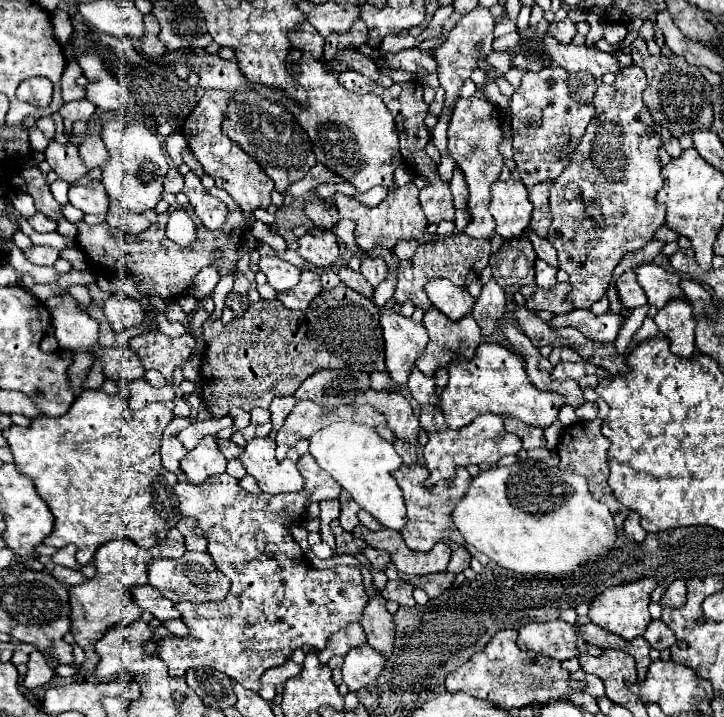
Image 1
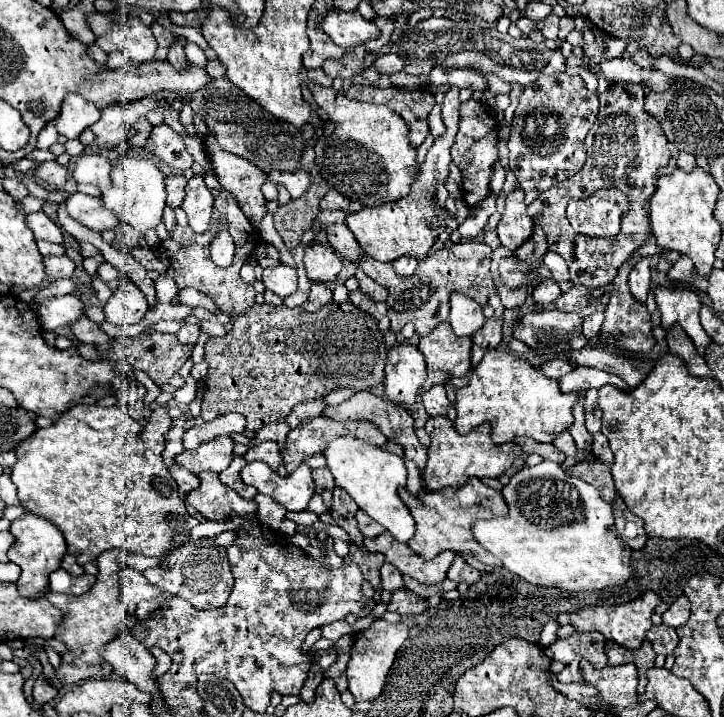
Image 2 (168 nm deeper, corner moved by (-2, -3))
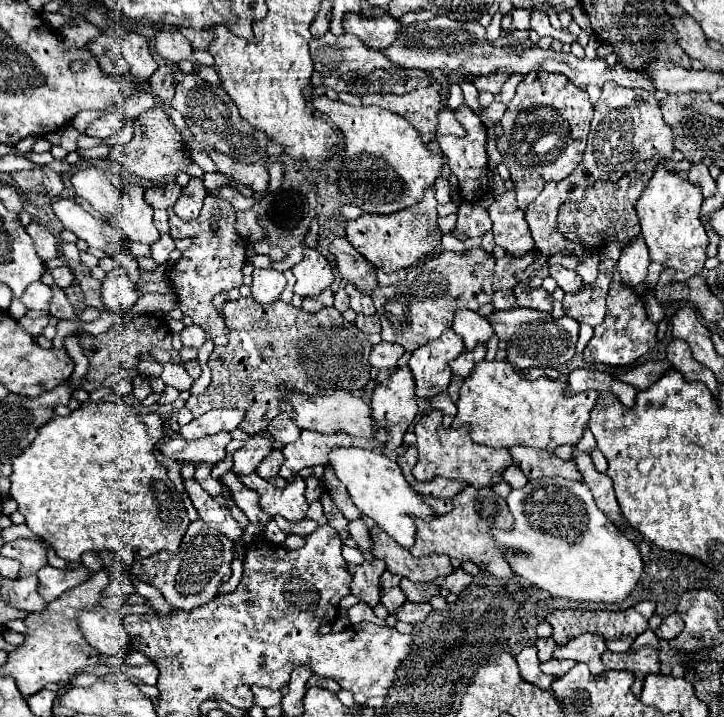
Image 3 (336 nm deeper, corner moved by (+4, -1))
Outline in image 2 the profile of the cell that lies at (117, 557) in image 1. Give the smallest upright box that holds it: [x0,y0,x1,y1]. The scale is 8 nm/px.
[48,549,124,685]

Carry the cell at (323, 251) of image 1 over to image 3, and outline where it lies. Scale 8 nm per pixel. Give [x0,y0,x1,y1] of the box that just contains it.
[292,247,334,297]

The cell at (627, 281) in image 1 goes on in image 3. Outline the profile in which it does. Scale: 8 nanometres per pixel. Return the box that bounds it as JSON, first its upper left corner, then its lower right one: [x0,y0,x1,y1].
[618,237,650,287]

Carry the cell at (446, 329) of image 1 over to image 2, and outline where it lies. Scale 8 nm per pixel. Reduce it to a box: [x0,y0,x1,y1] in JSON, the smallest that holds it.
[418,323,472,391]

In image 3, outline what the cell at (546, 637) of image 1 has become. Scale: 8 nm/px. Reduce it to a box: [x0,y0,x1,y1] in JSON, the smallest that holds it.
[554,633,606,675]

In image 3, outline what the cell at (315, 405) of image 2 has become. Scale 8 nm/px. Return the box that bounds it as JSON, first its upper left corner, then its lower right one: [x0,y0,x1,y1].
[268,413,300,443]

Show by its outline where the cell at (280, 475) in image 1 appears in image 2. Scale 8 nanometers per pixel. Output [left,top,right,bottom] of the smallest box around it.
[240,461,316,511]

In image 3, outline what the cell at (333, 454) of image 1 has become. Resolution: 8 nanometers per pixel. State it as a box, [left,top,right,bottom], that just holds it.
[328,447,432,549]

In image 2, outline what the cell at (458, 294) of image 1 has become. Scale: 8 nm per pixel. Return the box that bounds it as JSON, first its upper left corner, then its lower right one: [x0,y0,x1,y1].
[450,293,486,337]

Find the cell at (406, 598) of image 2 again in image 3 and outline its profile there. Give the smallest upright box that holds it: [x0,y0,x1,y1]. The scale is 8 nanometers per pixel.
[394,601,432,625]

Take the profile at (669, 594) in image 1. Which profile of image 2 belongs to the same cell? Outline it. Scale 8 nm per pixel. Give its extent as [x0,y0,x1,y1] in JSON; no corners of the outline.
[662,595,690,627]

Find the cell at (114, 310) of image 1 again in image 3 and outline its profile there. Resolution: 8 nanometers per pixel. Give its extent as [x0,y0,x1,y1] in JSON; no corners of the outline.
[102,267,138,315]

